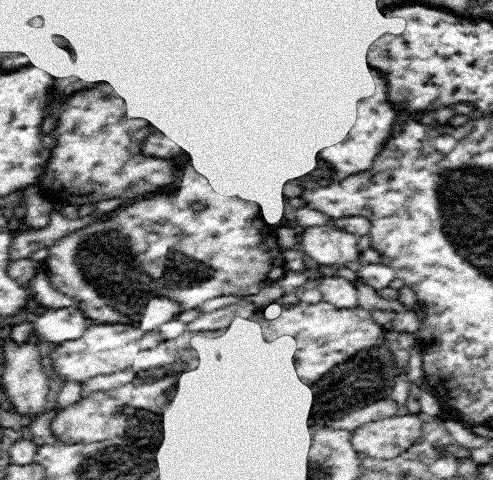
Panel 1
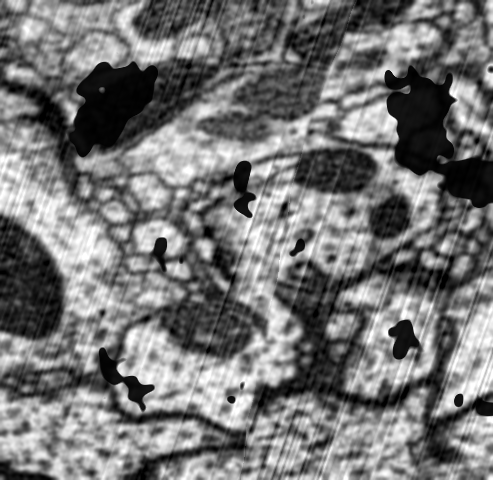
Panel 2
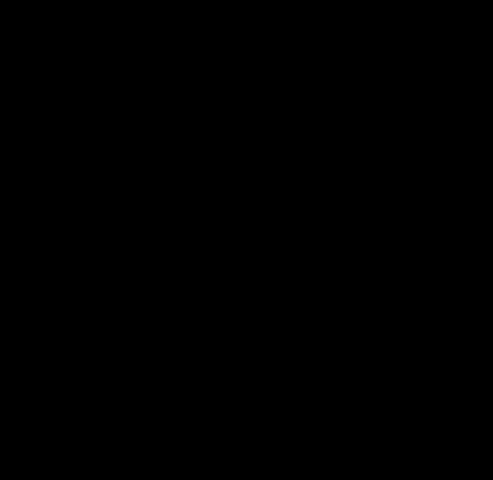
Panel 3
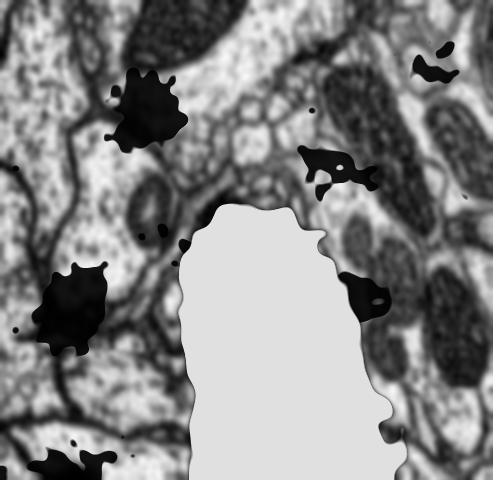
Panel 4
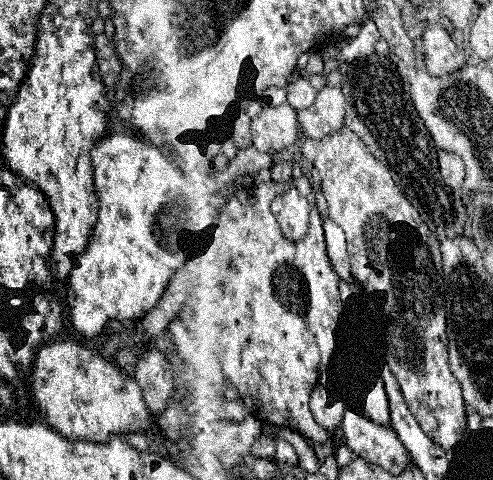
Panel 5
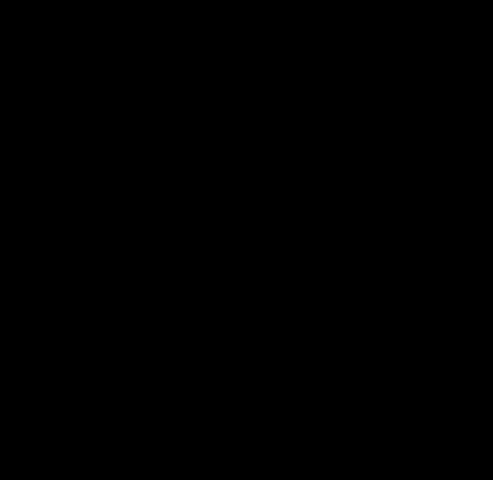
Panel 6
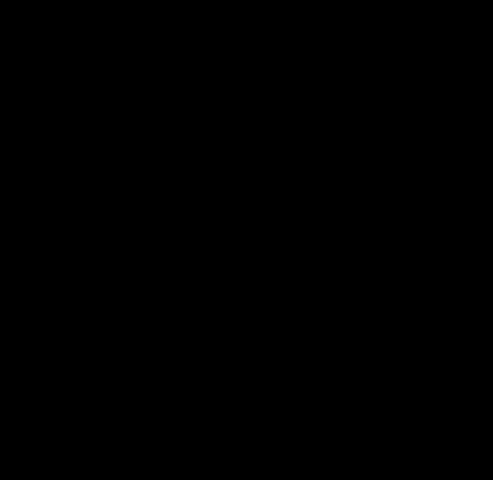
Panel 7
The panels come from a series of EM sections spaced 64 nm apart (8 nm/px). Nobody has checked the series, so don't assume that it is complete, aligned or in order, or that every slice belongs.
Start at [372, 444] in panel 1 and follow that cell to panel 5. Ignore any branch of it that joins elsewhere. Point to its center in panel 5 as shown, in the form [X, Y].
[443, 57]

